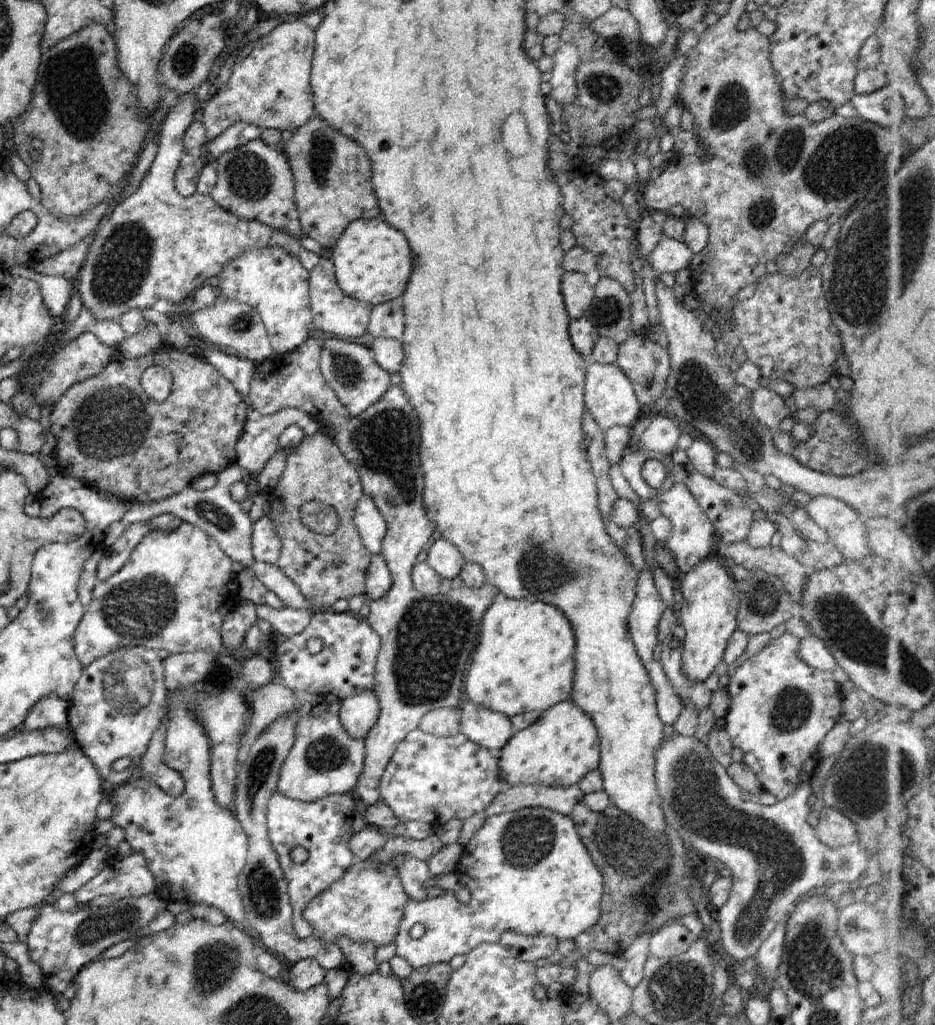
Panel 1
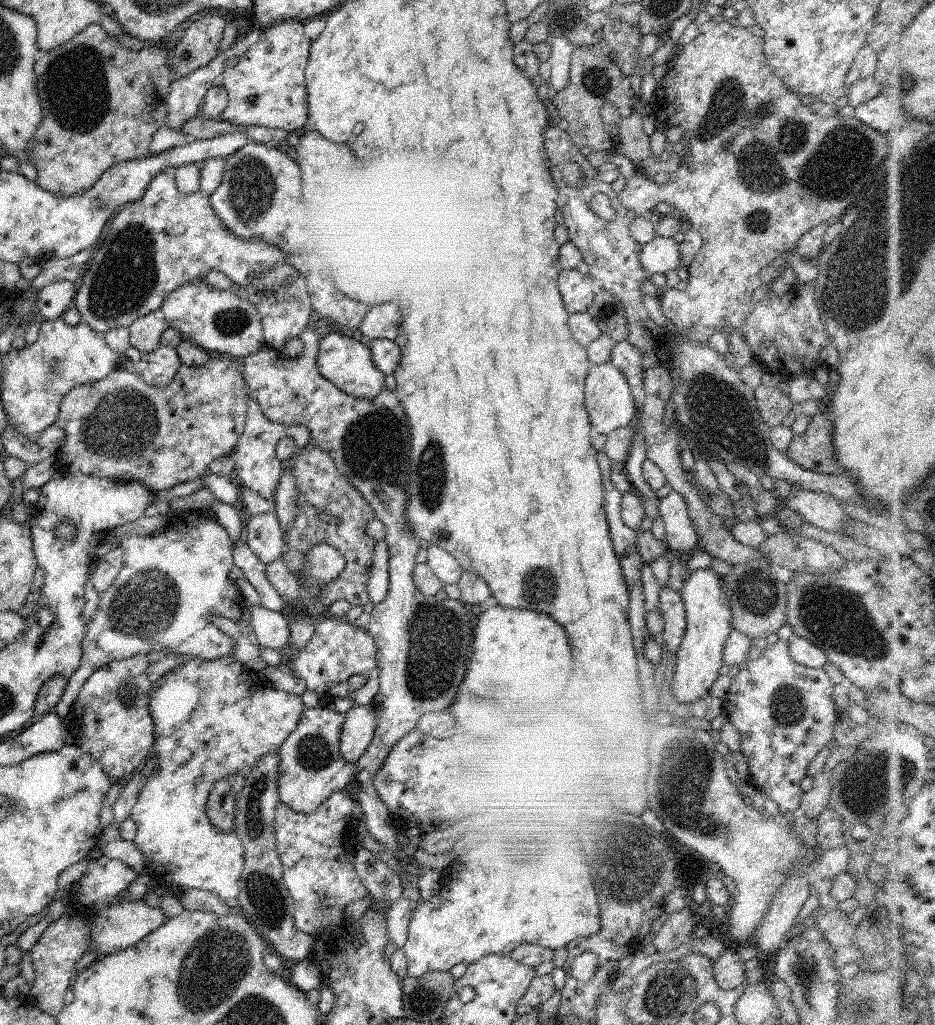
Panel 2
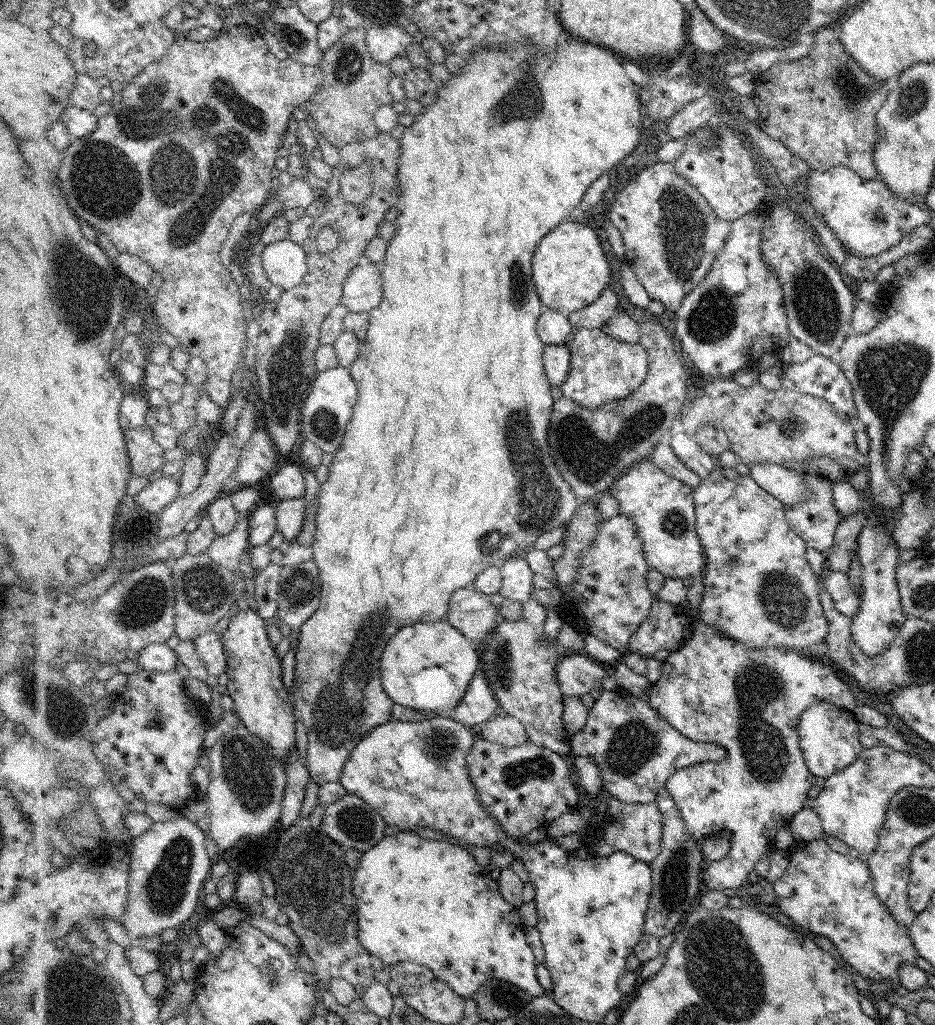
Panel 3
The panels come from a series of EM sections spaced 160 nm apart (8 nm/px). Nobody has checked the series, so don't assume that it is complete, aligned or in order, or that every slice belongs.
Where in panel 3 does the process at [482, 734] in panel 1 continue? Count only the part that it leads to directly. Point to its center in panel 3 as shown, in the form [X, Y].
[477, 706]

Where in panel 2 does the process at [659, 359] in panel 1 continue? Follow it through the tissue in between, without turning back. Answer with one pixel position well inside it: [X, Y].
[625, 357]

